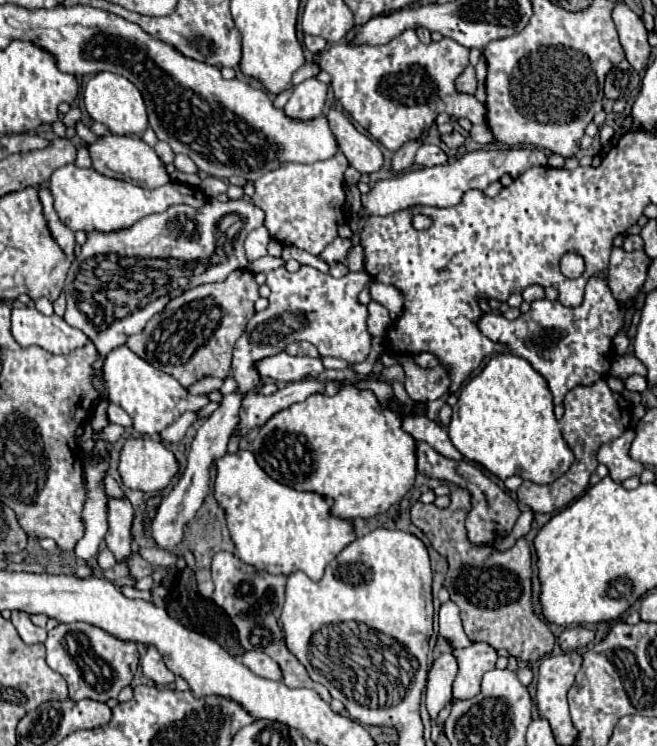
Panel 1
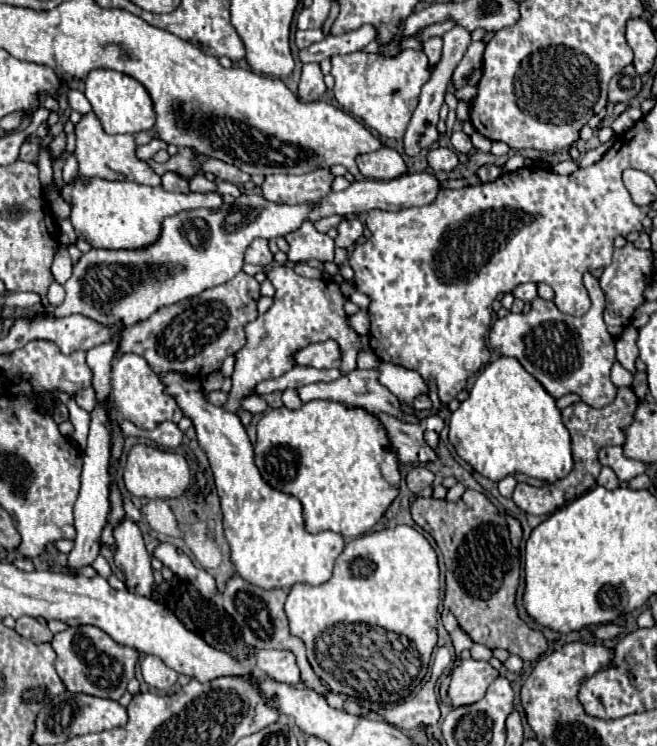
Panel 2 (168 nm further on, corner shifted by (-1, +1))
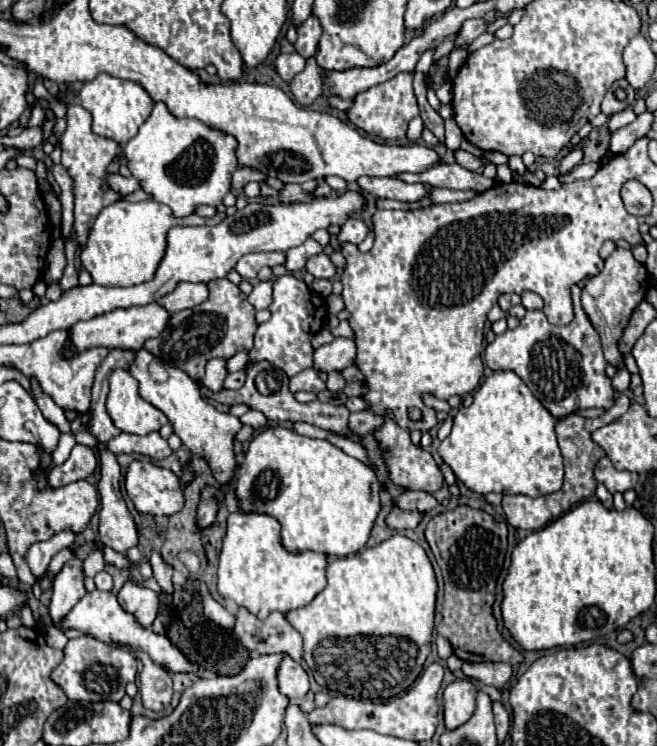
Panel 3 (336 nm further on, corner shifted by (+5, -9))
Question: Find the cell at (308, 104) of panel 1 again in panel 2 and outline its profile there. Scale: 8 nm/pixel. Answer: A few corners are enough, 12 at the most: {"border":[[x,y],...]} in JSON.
{"border":[[304,64],[300,100],[312,102],[326,92],[320,64]]}

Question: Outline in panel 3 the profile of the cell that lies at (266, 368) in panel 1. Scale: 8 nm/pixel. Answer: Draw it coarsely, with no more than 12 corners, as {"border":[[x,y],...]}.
{"border":[[336,338],[314,352],[316,372],[340,372],[356,360],[356,344]]}

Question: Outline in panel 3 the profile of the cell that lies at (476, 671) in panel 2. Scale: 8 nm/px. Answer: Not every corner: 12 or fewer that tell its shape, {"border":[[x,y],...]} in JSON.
{"border":[[454,680],[444,690],[448,730],[462,726],[476,708],[472,680]]}

